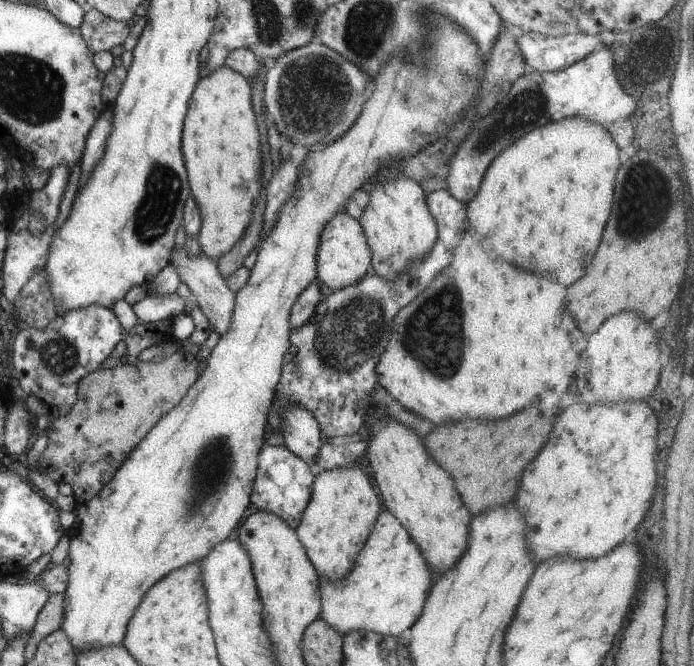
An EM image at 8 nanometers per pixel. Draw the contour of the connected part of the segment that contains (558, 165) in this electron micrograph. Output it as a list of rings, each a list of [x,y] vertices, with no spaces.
[[[563,117],[531,130],[509,144],[483,173],[479,188],[465,204],[471,228],[489,242],[489,254],[509,260],[533,274],[569,286],[591,262],[613,200],[615,172],[619,168],[617,146],[607,128],[577,117]]]

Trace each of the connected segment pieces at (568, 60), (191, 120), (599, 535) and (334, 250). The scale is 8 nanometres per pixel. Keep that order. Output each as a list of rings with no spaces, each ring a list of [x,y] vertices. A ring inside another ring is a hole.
[[[529,32],[516,41],[524,63],[539,72],[564,69],[601,46],[598,34],[585,33],[545,36]]]
[[[223,64],[207,73],[195,83],[195,88],[188,100],[183,119],[183,160],[191,186],[191,194],[197,202],[200,214],[200,227],[196,241],[200,252],[216,261],[230,250],[241,236],[249,222],[249,213],[253,199],[260,188],[261,157],[260,132],[256,125],[256,116],[252,107],[250,80],[241,76]]]
[[[637,401],[617,402],[617,404],[591,404],[591,406],[587,406],[587,404],[571,404],[557,416],[545,446],[533,458],[533,462],[529,462],[529,466],[525,466],[523,476],[521,476],[521,484],[519,484],[519,490],[517,490],[517,496],[515,496],[517,508],[521,510],[521,514],[525,518],[525,524],[527,524],[525,538],[527,538],[529,550],[533,550],[533,558],[537,558],[535,564],[545,560],[545,558],[562,554],[578,559],[597,558],[597,556],[609,552],[617,542],[621,542],[639,524],[639,520],[643,518],[643,514],[645,514],[645,510],[647,510],[647,506],[651,502],[653,490],[655,490],[655,460],[653,460],[655,450],[657,450],[655,448],[655,434],[657,434],[655,426],[657,426],[657,420],[655,420],[653,410],[645,402]]]
[[[340,211],[327,221],[316,250],[316,281],[338,291],[364,277],[370,267],[370,250],[359,221]]]

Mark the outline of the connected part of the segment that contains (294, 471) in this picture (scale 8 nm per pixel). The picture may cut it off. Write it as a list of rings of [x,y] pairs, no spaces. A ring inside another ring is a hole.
[[[263,444],[258,452],[256,477],[250,494],[250,507],[276,514],[292,529],[297,528],[303,509],[310,501],[313,479],[309,465],[287,447]]]

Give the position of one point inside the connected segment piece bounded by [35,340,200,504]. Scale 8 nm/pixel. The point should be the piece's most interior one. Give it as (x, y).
(114, 408)

